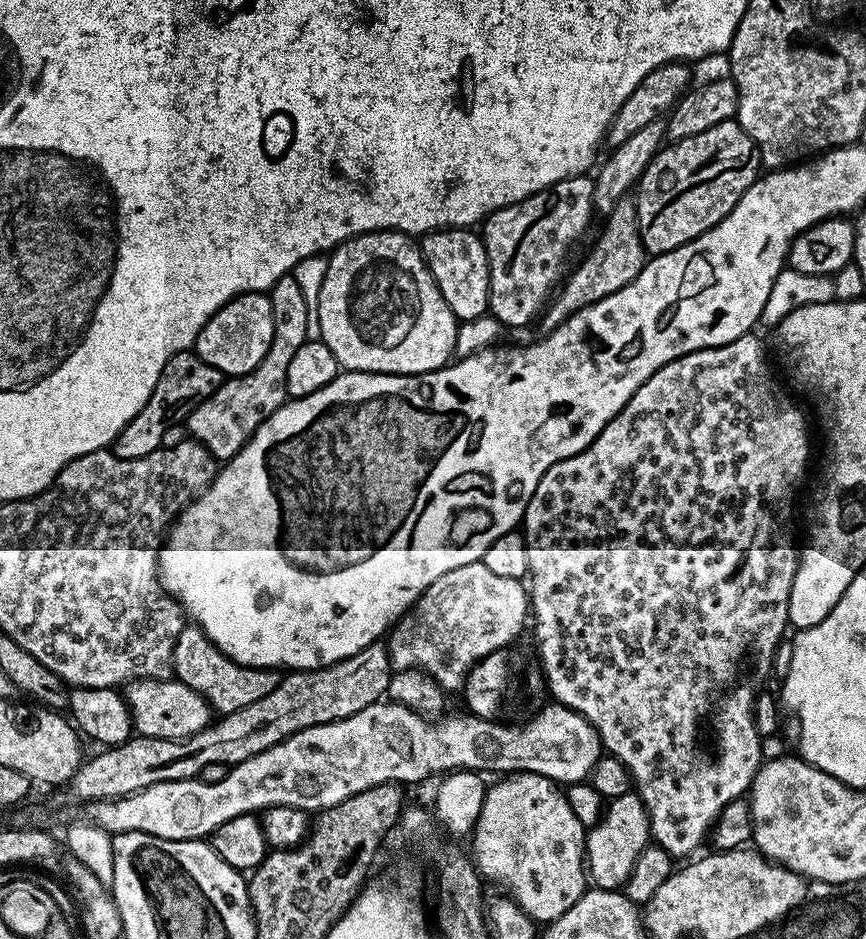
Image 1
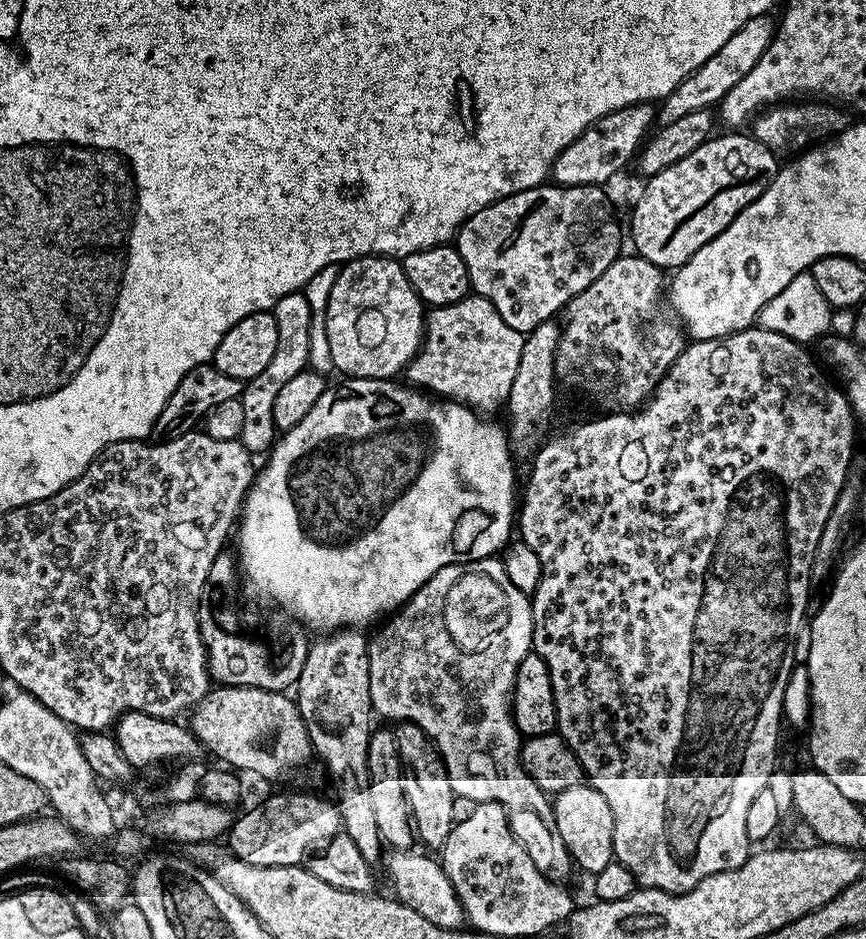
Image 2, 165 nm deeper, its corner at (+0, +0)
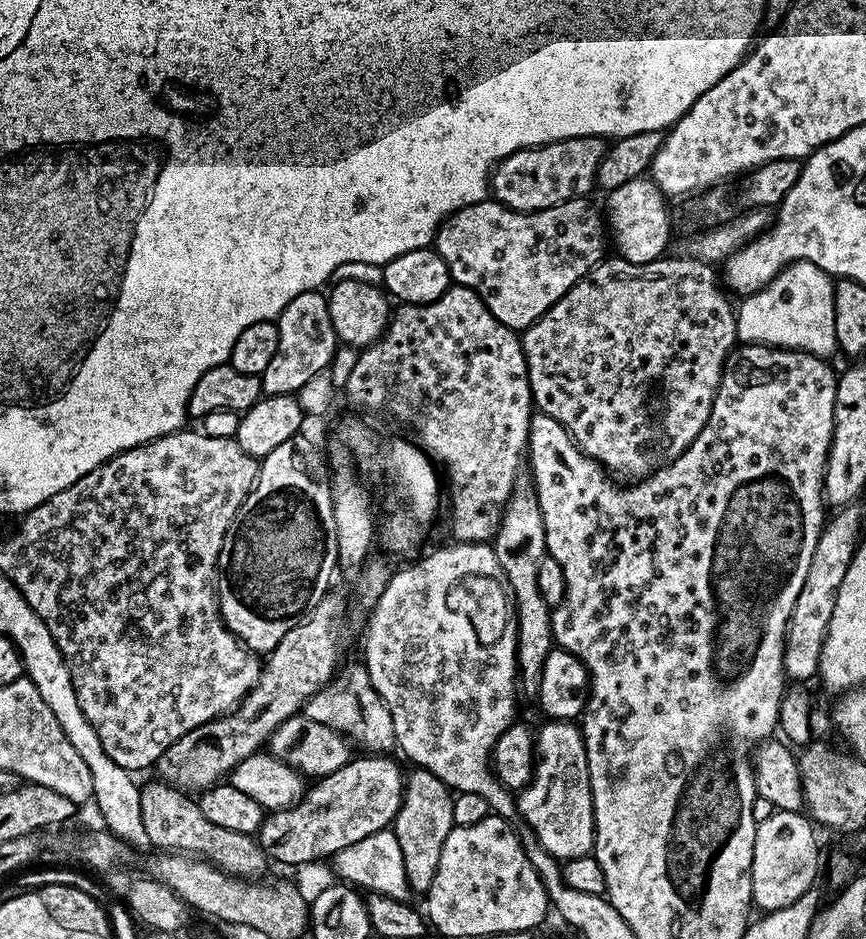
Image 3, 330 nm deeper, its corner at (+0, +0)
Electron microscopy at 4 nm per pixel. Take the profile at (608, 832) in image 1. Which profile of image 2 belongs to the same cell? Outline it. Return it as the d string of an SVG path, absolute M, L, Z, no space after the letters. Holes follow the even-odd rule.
M581 782L555 793L552 809L556 815L555 830L559 843L568 852L575 867L589 874L601 872L614 859L614 814L610 812L610 802L606 802L596 788Z

